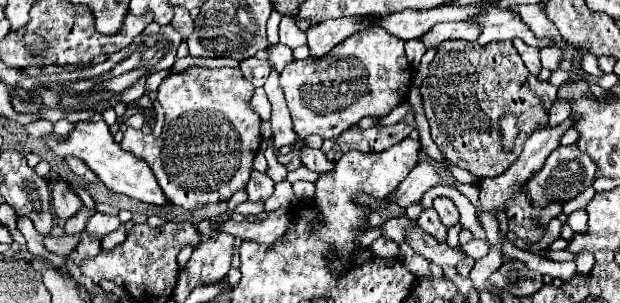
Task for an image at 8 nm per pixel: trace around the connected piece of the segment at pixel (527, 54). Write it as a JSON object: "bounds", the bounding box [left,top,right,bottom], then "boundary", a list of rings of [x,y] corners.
{"bounds":[513,38,541,74],"boundary":[[[515,38],[513,40],[513,46],[517,48],[517,52],[521,54],[521,58],[523,58],[523,62],[525,62],[525,66],[533,72],[533,74],[537,74],[539,70],[541,70],[541,62],[539,62],[539,50],[537,48],[529,48],[529,44],[523,44],[523,42],[519,42],[519,38]]]}

